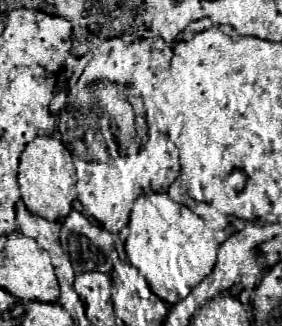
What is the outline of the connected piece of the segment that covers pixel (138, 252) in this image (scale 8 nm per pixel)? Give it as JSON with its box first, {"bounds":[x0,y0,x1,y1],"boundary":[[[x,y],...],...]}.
{"bounds":[126,194,218,304],"boundary":[[[142,194],[134,200],[130,222],[128,222],[128,238],[126,238],[126,254],[132,266],[148,278],[152,292],[168,302],[176,304],[190,294],[190,290],[212,270],[216,262],[218,244],[214,240],[214,232],[206,226],[206,222],[188,206],[174,202],[168,194]]]}

